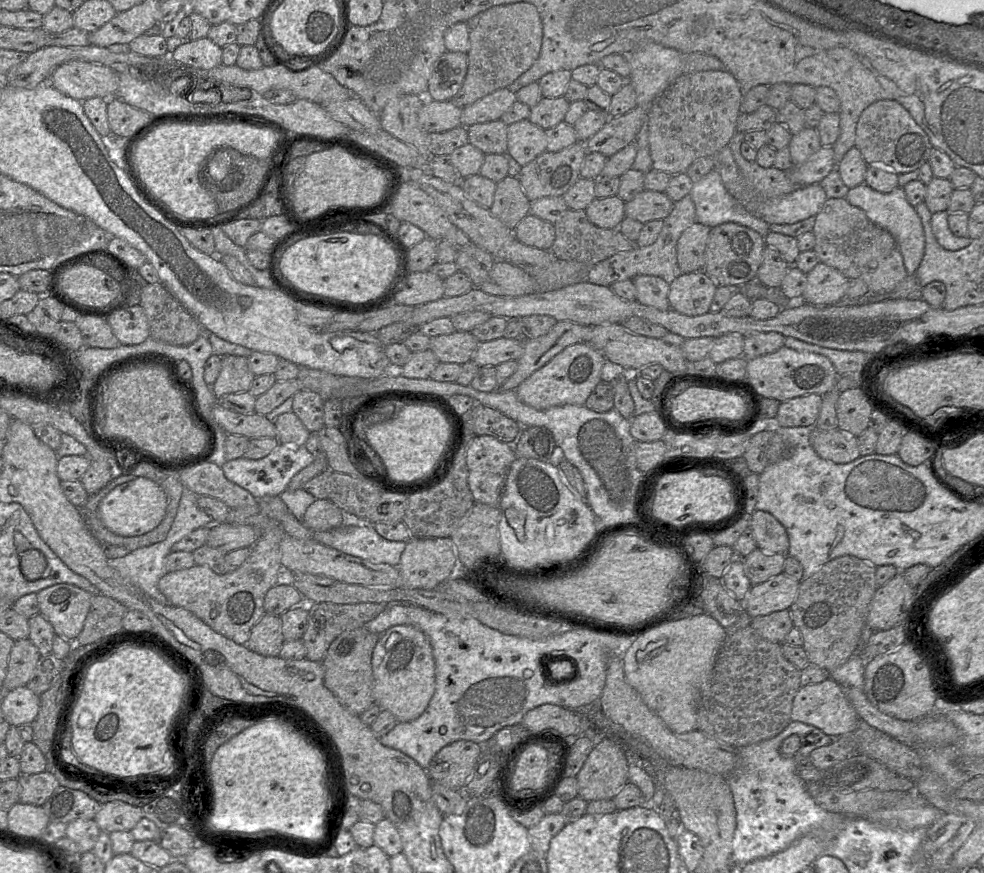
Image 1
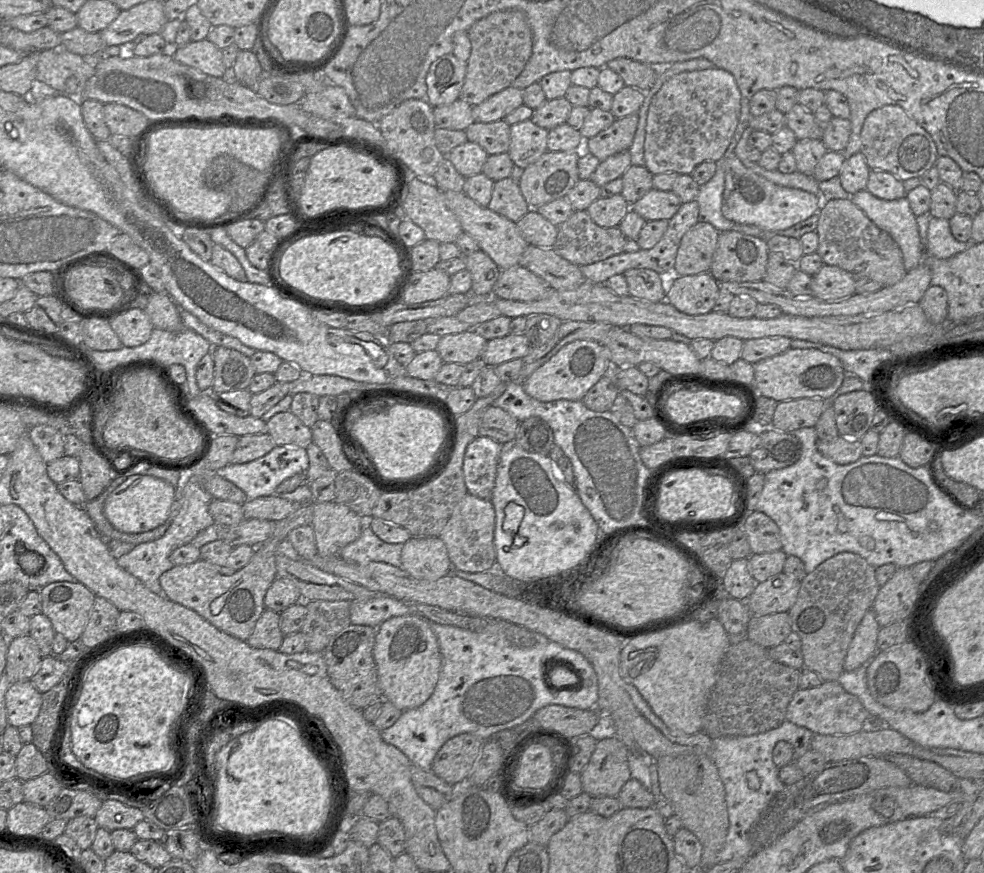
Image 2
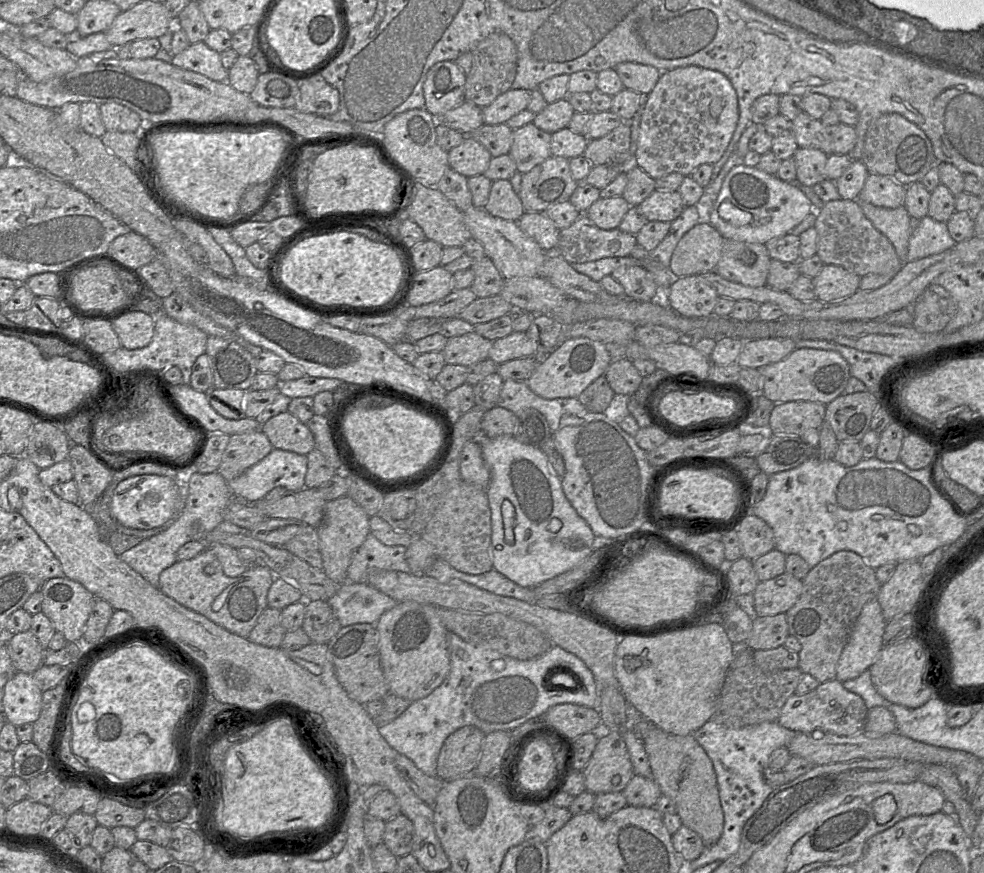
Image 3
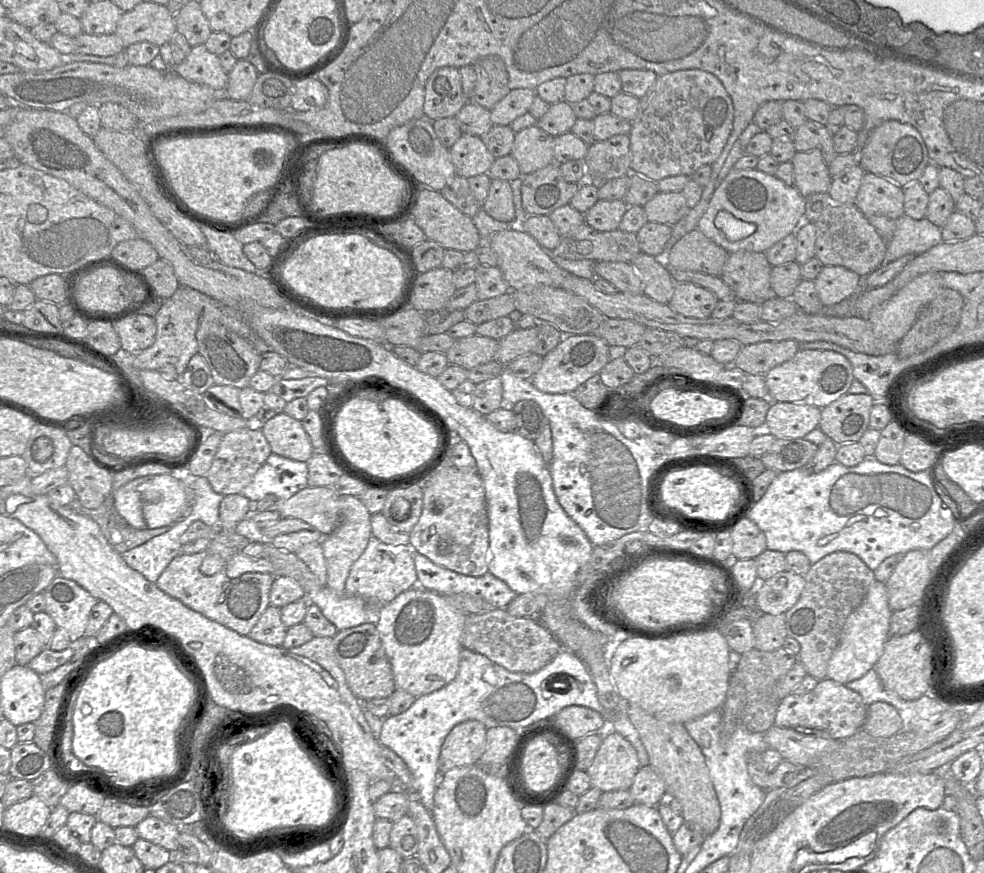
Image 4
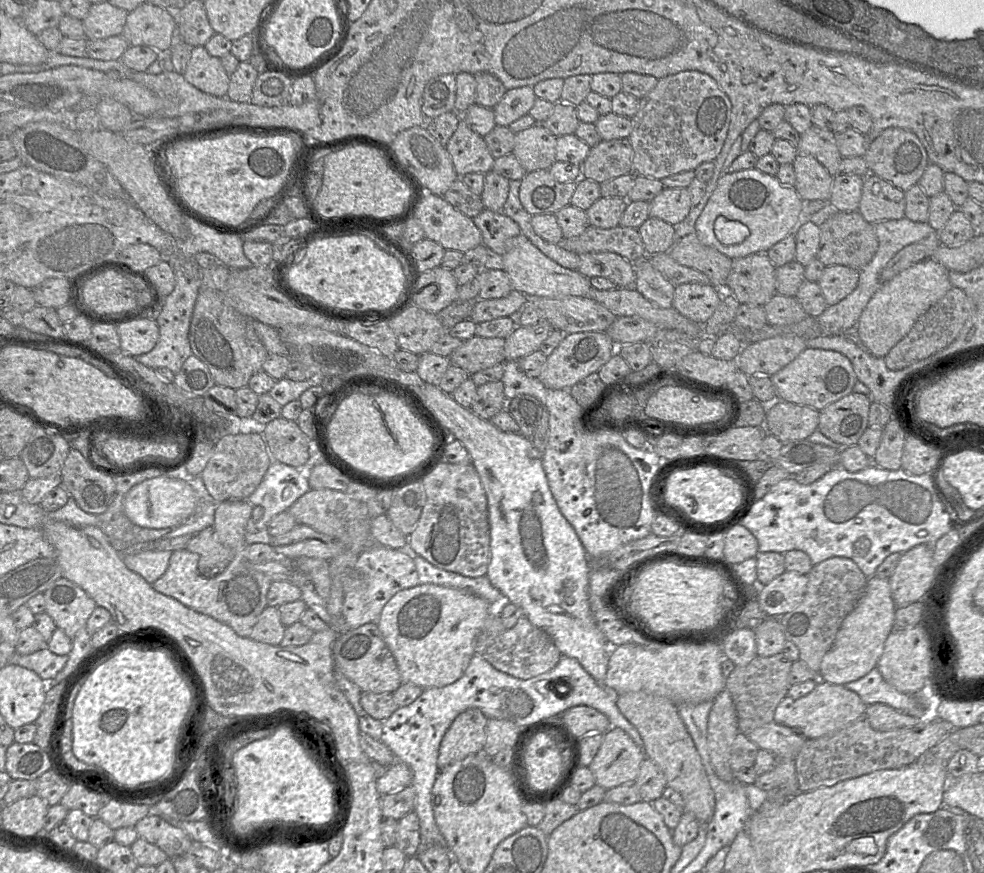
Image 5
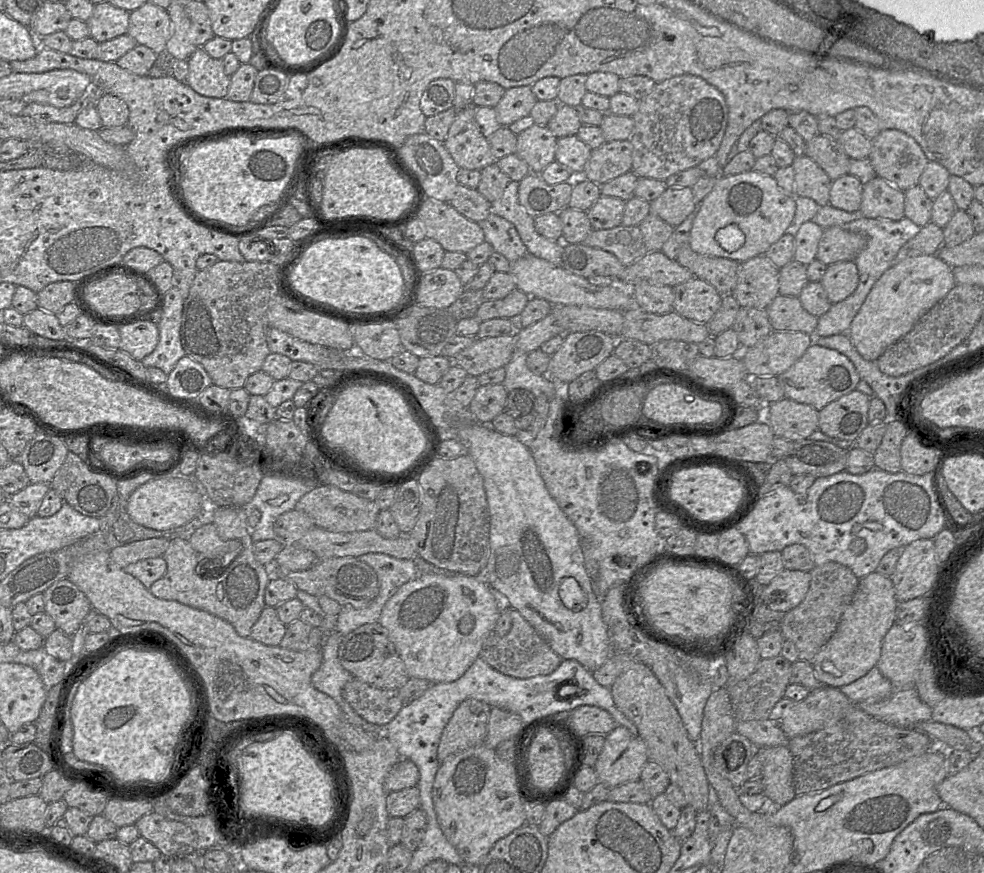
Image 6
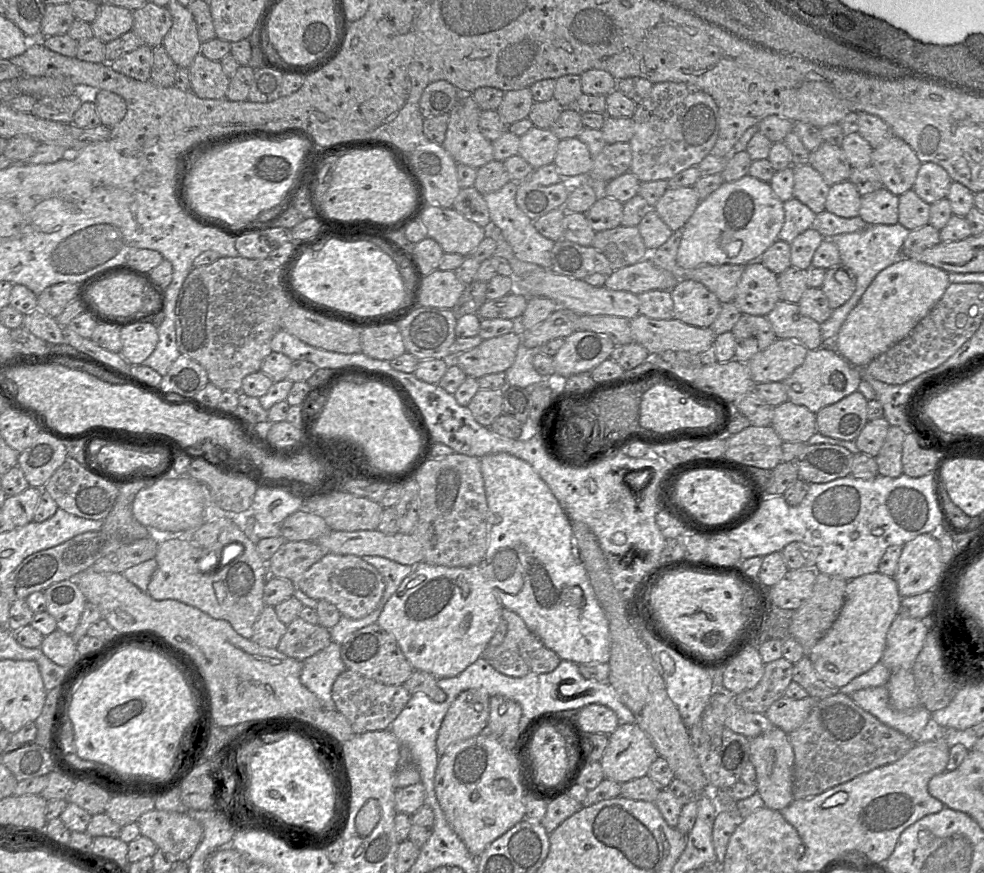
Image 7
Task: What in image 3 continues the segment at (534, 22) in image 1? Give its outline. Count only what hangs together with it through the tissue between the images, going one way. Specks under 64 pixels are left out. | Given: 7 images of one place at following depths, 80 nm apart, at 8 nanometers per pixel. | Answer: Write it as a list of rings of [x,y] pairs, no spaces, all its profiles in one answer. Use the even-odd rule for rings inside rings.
[[[494,33],[482,40],[471,53],[472,68],[466,76],[465,101],[483,109],[511,89],[517,73],[517,48],[506,34]]]

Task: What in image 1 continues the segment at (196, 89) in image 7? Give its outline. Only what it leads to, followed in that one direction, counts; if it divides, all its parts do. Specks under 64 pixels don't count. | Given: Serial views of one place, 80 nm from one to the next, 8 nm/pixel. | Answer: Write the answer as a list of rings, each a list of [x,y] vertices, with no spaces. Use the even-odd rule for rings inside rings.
[[[208,37],[197,40],[182,40],[184,42],[169,56],[175,63],[203,70],[209,70],[222,64],[222,47]]]

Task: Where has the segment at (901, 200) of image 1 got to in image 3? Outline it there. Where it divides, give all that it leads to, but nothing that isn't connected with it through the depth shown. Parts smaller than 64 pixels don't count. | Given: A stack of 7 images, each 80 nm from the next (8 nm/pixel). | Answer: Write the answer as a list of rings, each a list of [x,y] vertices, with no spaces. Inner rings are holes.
[[[863,201],[858,203],[872,225],[891,242],[899,259],[905,262],[912,233],[911,217],[905,206],[888,209]]]

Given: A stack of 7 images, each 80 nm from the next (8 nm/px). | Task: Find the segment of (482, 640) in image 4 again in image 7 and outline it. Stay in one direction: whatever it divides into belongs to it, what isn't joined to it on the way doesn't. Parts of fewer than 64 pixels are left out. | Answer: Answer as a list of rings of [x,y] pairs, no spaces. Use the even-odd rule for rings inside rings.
[[[503,609],[502,618],[507,623],[507,633],[499,646],[487,646],[480,658],[484,659],[499,673],[509,677],[524,677],[531,673],[542,674],[552,672],[561,659],[548,649],[542,641],[533,634],[525,622],[513,611]]]

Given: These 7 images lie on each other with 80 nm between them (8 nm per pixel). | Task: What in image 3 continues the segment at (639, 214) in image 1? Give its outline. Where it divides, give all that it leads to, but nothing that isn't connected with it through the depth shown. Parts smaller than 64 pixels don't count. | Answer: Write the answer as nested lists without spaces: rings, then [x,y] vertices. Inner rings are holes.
[[[657,190],[636,207],[646,221],[665,223],[674,221],[685,208],[678,191]]]

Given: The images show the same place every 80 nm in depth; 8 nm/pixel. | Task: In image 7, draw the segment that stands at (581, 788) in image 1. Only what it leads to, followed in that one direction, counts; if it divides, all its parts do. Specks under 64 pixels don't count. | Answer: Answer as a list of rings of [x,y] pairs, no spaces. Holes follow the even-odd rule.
[[[619,723],[616,730],[608,736],[608,745],[600,762],[604,779],[623,784],[647,775],[650,765],[658,758],[658,754],[650,740],[639,726]]]

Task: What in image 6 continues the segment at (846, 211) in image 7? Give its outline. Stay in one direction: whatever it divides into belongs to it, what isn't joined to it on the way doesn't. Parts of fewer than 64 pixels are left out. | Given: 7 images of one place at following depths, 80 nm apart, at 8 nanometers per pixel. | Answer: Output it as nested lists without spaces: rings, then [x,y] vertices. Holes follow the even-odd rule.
[[[846,174],[832,181],[829,205],[849,213],[857,213],[862,202],[863,185],[858,178]]]

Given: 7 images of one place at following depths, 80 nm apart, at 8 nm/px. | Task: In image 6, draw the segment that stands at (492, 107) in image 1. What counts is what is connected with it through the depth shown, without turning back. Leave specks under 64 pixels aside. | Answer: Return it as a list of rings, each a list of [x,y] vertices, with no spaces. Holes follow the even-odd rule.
[[[519,86],[506,90],[495,107],[498,122],[502,127],[508,127],[530,115],[537,101],[531,86]]]

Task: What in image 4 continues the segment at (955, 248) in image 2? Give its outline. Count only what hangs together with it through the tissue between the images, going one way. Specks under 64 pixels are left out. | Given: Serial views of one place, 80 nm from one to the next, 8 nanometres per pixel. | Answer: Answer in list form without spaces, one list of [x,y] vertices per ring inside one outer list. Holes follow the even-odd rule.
[[[903,215],[895,222],[896,229],[887,241],[884,263],[890,263],[905,255],[920,255],[943,242],[941,228],[926,217],[914,220]]]

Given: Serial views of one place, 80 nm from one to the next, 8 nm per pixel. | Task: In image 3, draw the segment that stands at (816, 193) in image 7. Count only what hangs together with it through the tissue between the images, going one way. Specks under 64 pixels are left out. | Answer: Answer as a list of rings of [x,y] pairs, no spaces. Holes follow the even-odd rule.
[[[798,148],[794,153],[796,164],[796,182],[814,187],[826,179],[825,166],[828,155],[823,151],[813,148]]]

